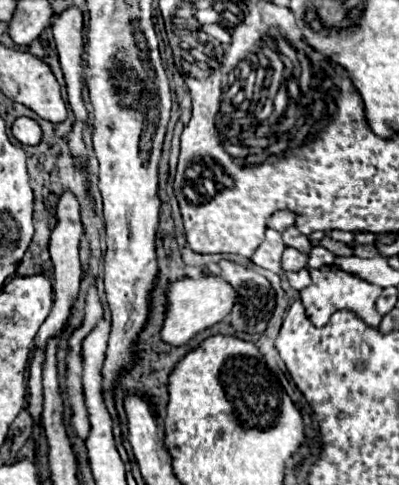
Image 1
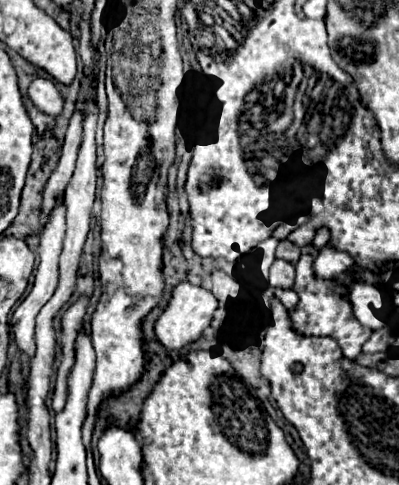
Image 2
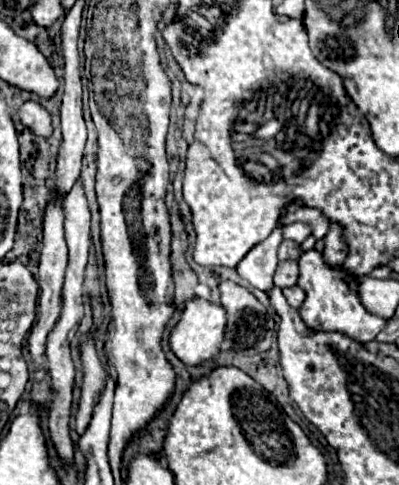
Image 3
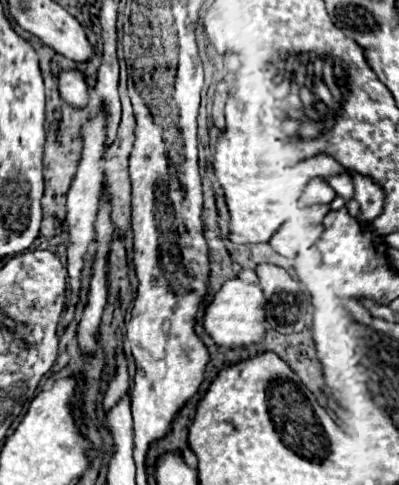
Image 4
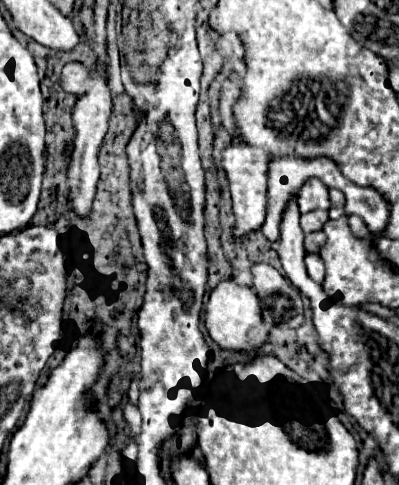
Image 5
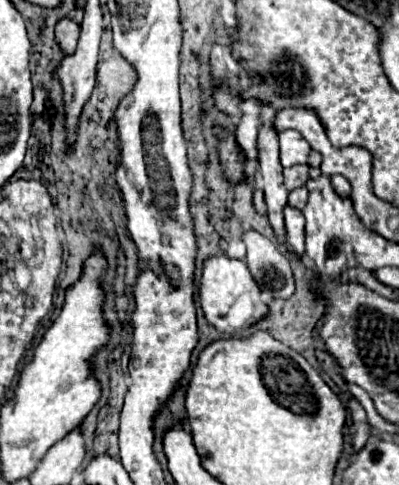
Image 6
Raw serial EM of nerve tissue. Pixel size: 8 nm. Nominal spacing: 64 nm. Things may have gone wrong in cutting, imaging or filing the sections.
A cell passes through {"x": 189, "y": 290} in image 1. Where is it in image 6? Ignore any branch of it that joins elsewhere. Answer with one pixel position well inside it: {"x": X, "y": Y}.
{"x": 231, "y": 300}

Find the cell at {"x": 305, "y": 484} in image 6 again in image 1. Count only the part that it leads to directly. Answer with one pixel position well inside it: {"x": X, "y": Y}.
{"x": 226, "y": 433}

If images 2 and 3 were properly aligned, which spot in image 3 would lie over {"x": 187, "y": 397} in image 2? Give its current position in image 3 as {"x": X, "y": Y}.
{"x": 204, "y": 407}

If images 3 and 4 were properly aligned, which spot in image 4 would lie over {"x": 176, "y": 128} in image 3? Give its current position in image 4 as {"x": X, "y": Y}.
{"x": 204, "y": 108}

